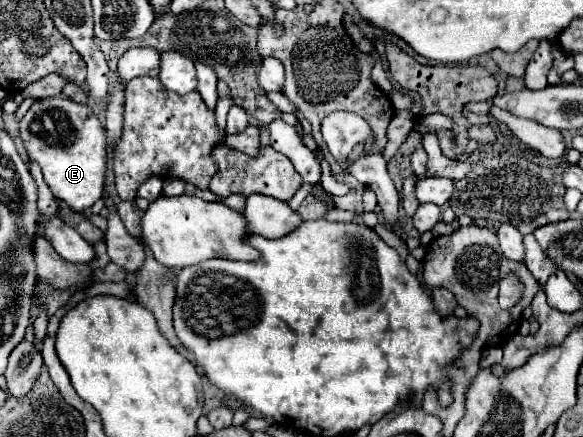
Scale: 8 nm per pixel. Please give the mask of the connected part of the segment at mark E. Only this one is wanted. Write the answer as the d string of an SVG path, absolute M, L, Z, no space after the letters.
M61 96L39 100L21 120L21 140L29 160L41 166L45 184L57 198L65 200L69 208L85 212L103 196L107 140L99 118L87 104L77 104Z

